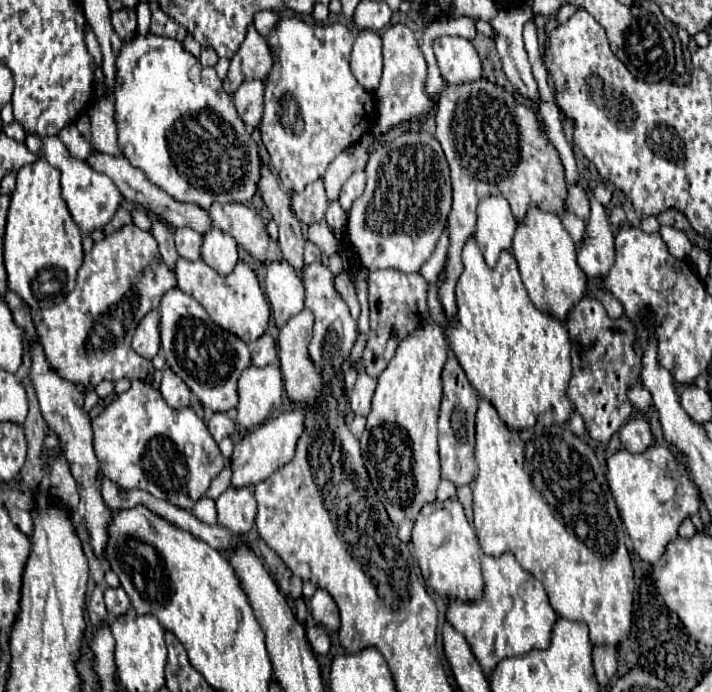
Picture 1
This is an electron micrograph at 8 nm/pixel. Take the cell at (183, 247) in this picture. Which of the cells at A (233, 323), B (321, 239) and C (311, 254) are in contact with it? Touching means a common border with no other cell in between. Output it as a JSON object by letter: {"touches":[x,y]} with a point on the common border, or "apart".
{"A":{"touches":[189,260]},"B":"apart","C":"apart"}

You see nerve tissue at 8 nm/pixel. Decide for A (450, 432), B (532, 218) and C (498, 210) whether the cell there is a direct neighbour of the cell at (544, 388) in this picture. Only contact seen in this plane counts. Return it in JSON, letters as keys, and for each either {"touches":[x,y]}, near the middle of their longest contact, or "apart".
{"A":{"touches":[465,374]},"B":{"touches":[527,291]},"C":{"touches":[483,255]}}

